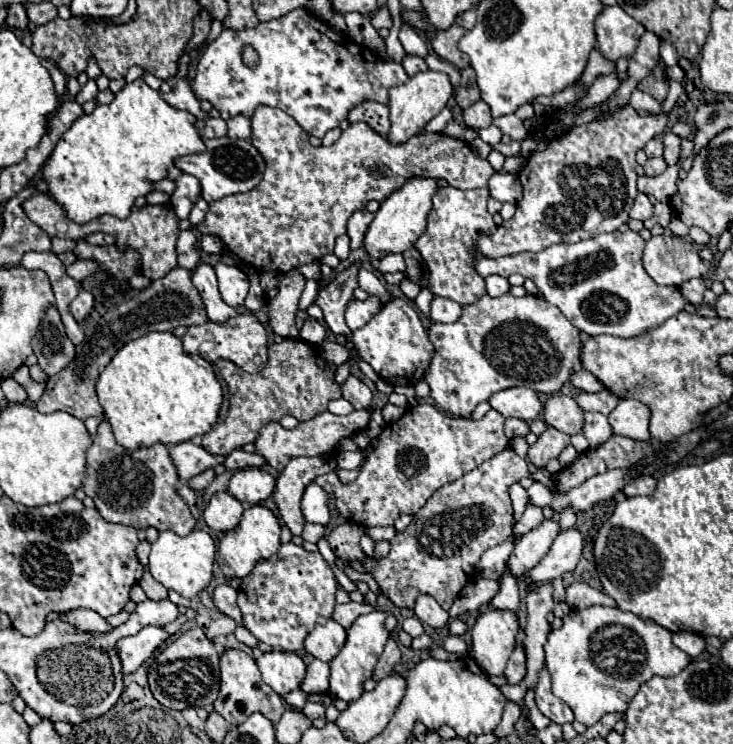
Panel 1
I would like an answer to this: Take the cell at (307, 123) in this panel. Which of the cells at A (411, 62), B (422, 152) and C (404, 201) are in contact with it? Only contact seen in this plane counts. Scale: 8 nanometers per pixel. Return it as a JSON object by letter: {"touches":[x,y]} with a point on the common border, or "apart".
{"A":{"touches":[404,70]},"B":{"touches":[284,113]},"C":"apart"}

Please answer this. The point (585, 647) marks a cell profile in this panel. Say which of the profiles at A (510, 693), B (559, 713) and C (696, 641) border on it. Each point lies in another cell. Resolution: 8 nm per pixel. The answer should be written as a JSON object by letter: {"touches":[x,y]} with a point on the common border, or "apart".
{"A":{"touches":[543,648]},"B":{"touches":[559,697]},"C":{"touches":[678,647]}}

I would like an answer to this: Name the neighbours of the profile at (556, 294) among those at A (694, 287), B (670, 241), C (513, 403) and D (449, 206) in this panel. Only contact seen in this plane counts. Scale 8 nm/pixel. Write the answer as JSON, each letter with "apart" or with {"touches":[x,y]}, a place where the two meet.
{"A":{"touches":[682,294]},"B":{"touches":[649,275]},"C":"apart","D":{"touches":[476,270]}}

